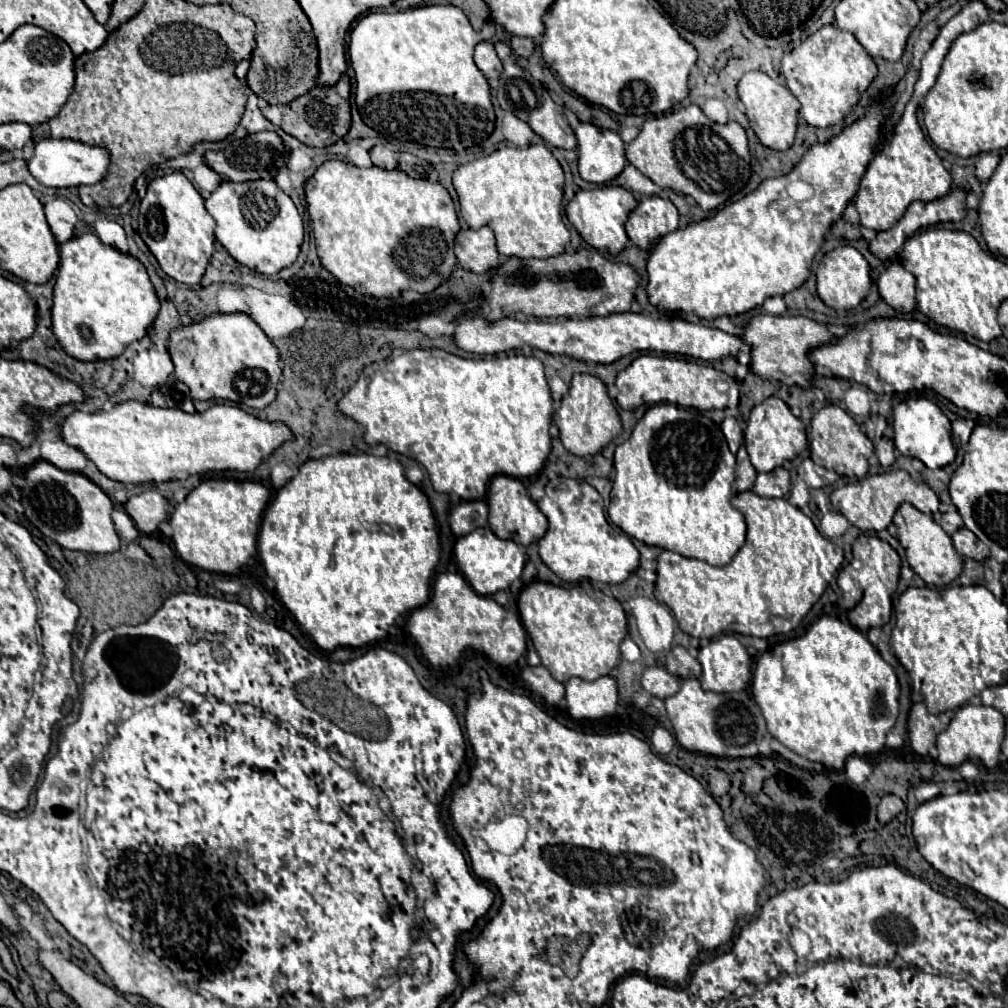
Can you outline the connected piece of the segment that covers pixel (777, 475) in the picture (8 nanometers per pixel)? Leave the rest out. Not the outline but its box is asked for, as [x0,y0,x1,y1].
[753,468,789,498]

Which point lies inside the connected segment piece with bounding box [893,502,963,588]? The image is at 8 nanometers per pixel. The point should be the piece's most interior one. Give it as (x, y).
(930, 551)

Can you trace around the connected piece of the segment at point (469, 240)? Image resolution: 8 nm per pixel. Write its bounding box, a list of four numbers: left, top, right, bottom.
[455,226,499,272]

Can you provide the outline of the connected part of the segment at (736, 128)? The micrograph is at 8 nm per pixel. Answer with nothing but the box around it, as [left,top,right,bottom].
[627,104,751,212]

